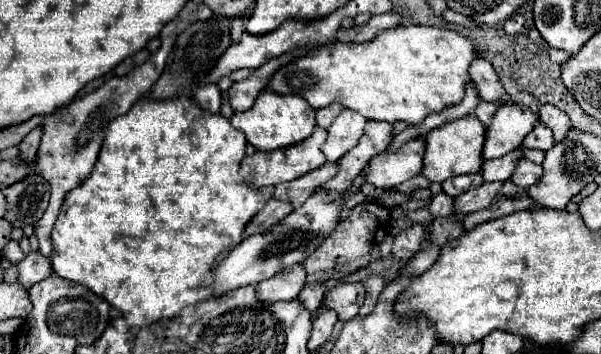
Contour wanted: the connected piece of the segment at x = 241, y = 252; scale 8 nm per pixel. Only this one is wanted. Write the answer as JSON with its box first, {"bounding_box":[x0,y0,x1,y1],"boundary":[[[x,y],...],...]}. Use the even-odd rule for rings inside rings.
{"bounding_box":[211,172,365,296],"boundary":[[[365,172],[355,180],[353,188],[329,202],[325,192],[319,192],[315,196],[311,196],[303,206],[295,208],[289,216],[285,216],[279,224],[275,224],[273,228],[269,228],[263,234],[255,234],[255,236],[247,236],[239,246],[235,246],[229,256],[213,270],[213,282],[211,282],[211,296],[223,296],[229,290],[241,288],[241,286],[249,286],[249,284],[259,284],[261,280],[267,280],[271,276],[275,276],[277,272],[281,272],[283,268],[303,262],[305,258],[309,258],[313,254],[315,248],[321,246],[321,242],[335,230],[337,222],[339,222],[339,210],[345,204],[345,200],[349,196],[353,196],[359,186],[365,182]]]}

